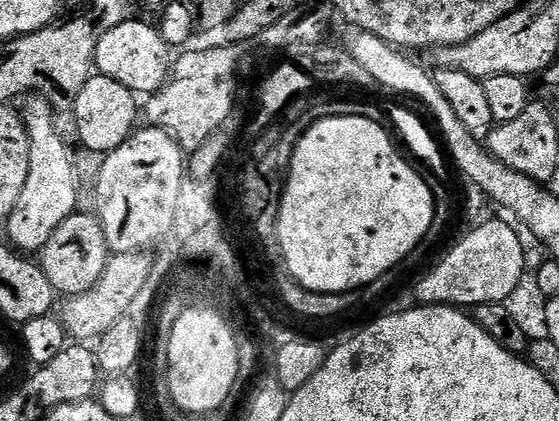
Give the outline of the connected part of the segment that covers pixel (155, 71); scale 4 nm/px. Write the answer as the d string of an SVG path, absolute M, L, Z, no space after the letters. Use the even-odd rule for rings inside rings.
M133 18L114 26L114 30L106 30L96 42L94 68L99 75L113 79L128 87L132 93L151 94L159 92L170 79L170 56L168 60L168 45L161 38L159 31L148 24L143 24L140 18Z

